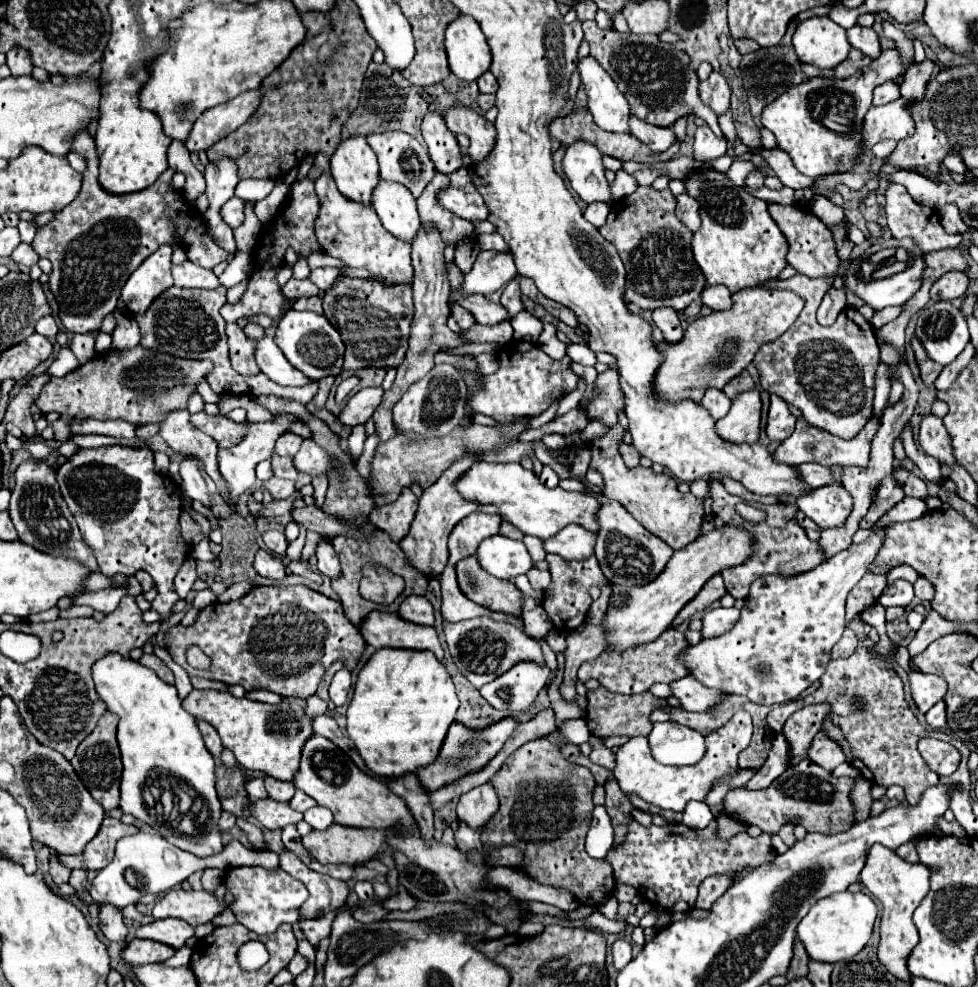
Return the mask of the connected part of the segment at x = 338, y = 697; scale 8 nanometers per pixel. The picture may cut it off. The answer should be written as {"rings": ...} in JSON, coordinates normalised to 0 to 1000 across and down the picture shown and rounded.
{"rings":[[[350,677],[339,687],[339,693],[337,693],[337,709],[344,715],[350,715],[356,709],[358,695],[360,695],[360,681],[356,677]]]}

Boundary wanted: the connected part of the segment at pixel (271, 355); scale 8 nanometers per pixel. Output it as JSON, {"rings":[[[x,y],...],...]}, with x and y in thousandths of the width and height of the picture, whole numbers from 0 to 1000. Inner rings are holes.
{"rings":[[[274,332],[272,340],[268,344],[264,344],[262,367],[264,367],[266,375],[282,389],[288,389],[288,391],[319,389],[319,385],[315,381],[311,381],[307,375],[303,375],[299,369],[294,369],[294,365],[286,357],[286,353],[280,349],[280,332]]]}

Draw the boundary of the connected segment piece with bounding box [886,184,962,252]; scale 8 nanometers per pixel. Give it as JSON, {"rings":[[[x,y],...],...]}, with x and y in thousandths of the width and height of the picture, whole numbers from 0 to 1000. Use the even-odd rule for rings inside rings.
{"rings":[[[910,186],[908,195],[906,195],[906,221],[908,221],[908,231],[910,231],[910,235],[916,243],[922,243],[922,241],[930,239],[930,241],[937,243],[937,247],[941,247],[941,251],[945,255],[973,251],[973,249],[980,249],[984,245],[984,237],[969,237],[963,231],[957,213],[945,211],[943,207],[937,207],[928,199],[928,195],[924,195],[924,190],[920,190],[918,186]]]}

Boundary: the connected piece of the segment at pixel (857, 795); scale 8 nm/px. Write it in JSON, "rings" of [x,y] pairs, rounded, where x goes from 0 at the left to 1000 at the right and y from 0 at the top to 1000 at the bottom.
{"rings":[[[881,786],[875,788],[873,800],[871,800],[871,813],[875,819],[875,831],[885,831],[890,827],[890,817],[894,813],[892,804],[890,804],[890,792],[883,790]]]}

